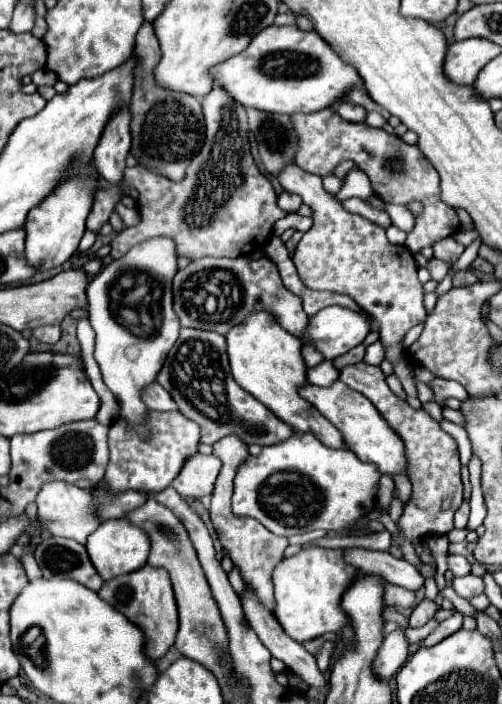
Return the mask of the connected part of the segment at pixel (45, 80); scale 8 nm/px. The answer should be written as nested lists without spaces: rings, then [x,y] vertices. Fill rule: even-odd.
[[[42,68],[42,70],[38,70],[38,72],[32,74],[32,82],[34,82],[36,86],[44,86],[44,84],[54,86],[56,80],[58,80],[58,76],[56,76],[52,70],[48,70],[48,68]]]

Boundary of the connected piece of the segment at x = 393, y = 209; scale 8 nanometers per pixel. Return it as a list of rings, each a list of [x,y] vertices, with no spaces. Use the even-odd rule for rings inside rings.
[[[386,204],[386,212],[392,218],[392,224],[398,226],[404,232],[410,232],[414,228],[416,218],[408,212],[406,206],[396,206],[396,204]]]

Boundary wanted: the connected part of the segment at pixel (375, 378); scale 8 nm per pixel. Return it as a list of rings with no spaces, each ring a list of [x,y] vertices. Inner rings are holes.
[[[358,362],[352,364],[348,368],[340,370],[340,380],[344,384],[348,384],[350,388],[354,388],[356,392],[364,394],[380,412],[382,418],[388,422],[388,426],[394,428],[394,432],[400,436],[400,440],[404,442],[404,450],[406,450],[406,462],[408,462],[408,476],[412,482],[412,496],[410,500],[404,504],[404,512],[400,516],[400,520],[396,522],[398,532],[402,534],[404,540],[414,542],[416,538],[424,538],[428,534],[448,534],[454,528],[454,512],[460,508],[462,504],[462,480],[460,480],[460,460],[458,460],[458,446],[454,442],[454,438],[450,434],[446,434],[440,424],[436,420],[432,420],[432,416],[424,410],[414,410],[408,406],[408,402],[396,398],[392,394],[392,390],[388,388],[384,374],[380,370],[380,366],[370,366],[366,362]]]

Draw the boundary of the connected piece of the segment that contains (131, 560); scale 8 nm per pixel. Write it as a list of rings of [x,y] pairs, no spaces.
[[[104,520],[98,530],[94,530],[90,536],[88,536],[88,542],[86,542],[86,550],[88,550],[88,556],[96,568],[96,572],[100,572],[102,580],[112,580],[116,576],[122,576],[122,574],[130,574],[138,568],[142,568],[146,564],[146,558],[148,558],[148,552],[150,552],[150,540],[148,540],[148,534],[142,532],[140,528],[128,524],[128,520]]]

